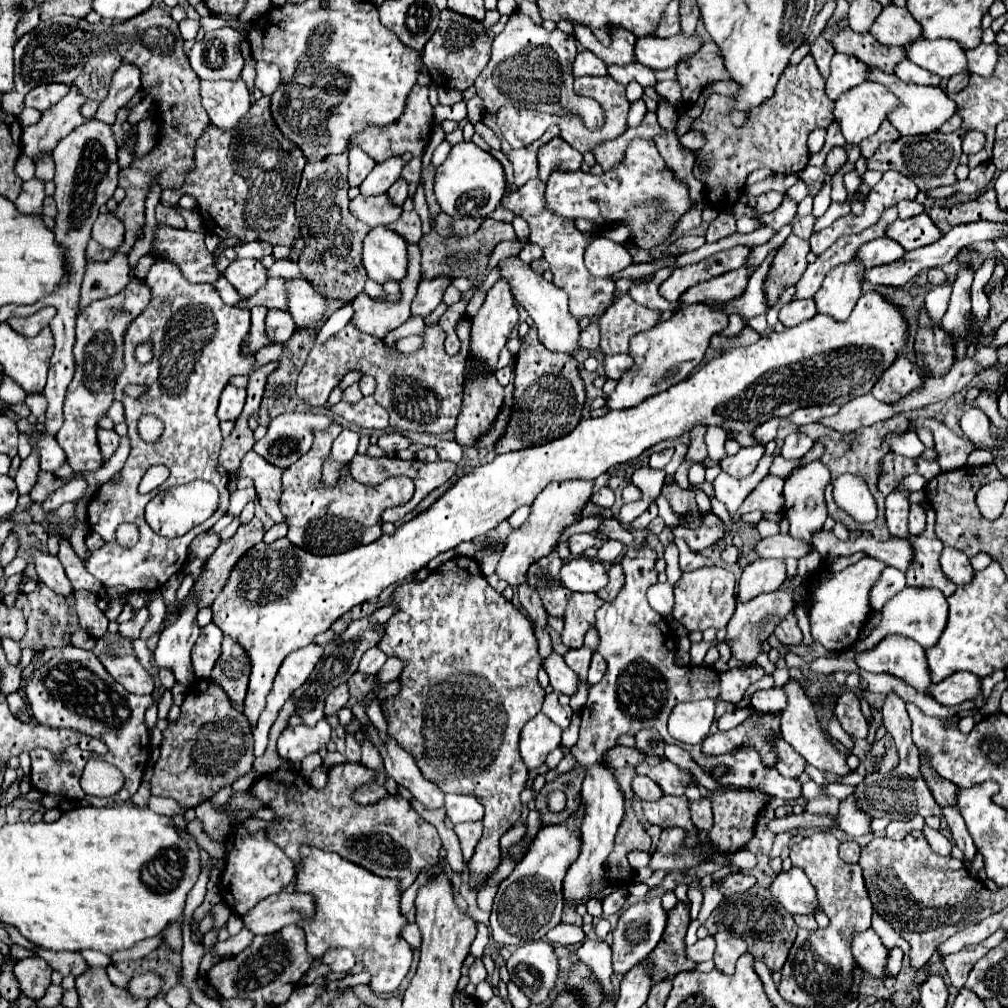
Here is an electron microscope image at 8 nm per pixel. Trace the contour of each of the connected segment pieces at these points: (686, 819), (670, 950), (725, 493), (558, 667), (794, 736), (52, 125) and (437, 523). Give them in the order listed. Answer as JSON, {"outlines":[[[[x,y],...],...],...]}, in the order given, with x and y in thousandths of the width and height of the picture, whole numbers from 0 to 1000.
{"outlines":[[[[659,790],[651,796],[637,796],[639,810],[645,817],[661,821],[681,823],[681,839],[692,837],[692,821],[685,812],[685,794],[681,790]]],[[[673,895],[663,905],[663,919],[661,925],[657,927],[657,935],[653,935],[649,946],[643,948],[647,974],[669,970],[673,964],[687,962],[691,957],[688,953],[683,953],[679,944],[679,929],[683,917],[685,917],[685,895]]],[[[760,450],[760,452],[754,456],[754,460],[752,460],[752,464],[748,466],[748,470],[742,472],[742,474],[736,474],[736,476],[730,476],[730,474],[726,474],[726,472],[720,470],[720,468],[714,468],[714,470],[712,470],[712,474],[706,478],[706,480],[708,480],[708,488],[710,488],[710,494],[720,500],[720,504],[722,504],[722,508],[724,508],[725,511],[729,511],[732,508],[734,500],[738,498],[738,494],[740,494],[740,492],[750,484],[750,480],[762,470],[762,464],[766,462],[766,458],[768,458],[770,452],[772,452],[772,450]]],[[[552,647],[540,655],[540,663],[546,671],[546,681],[552,685],[552,687],[558,687],[562,690],[569,690],[573,687],[573,681],[575,681],[575,673],[573,669],[569,669],[558,651],[554,651]]],[[[784,673],[784,675],[776,681],[776,685],[778,685],[778,688],[782,690],[782,700],[778,702],[778,706],[774,706],[774,726],[776,726],[776,732],[778,732],[784,740],[788,740],[788,744],[790,744],[792,748],[796,748],[796,750],[800,752],[800,756],[804,756],[804,758],[810,760],[812,764],[825,764],[825,766],[829,766],[829,768],[833,768],[833,770],[841,768],[843,762],[839,760],[839,752],[833,750],[833,748],[819,736],[815,724],[813,724],[812,718],[810,718],[808,698],[806,698],[806,694],[798,688],[796,681],[792,679],[792,675]]],[[[69,85],[69,91],[65,97],[62,97],[62,101],[58,101],[58,105],[44,109],[42,117],[36,123],[22,127],[22,149],[30,157],[40,151],[52,151],[60,137],[83,121],[79,107],[85,99],[87,97],[83,93],[77,93],[77,89]]],[[[865,288],[865,290],[857,292],[857,294],[851,298],[851,302],[847,304],[847,308],[845,308],[845,312],[843,312],[843,315],[841,315],[839,319],[831,319],[831,317],[823,315],[821,312],[810,312],[810,313],[804,315],[802,319],[796,319],[796,321],[792,321],[792,323],[788,323],[788,325],[778,325],[776,329],[764,329],[762,333],[756,333],[750,341],[746,341],[746,343],[742,343],[742,345],[726,345],[726,347],[722,347],[722,349],[718,349],[718,351],[712,351],[706,359],[702,359],[698,365],[694,365],[690,371],[687,371],[687,373],[681,375],[679,379],[667,383],[665,387],[659,387],[657,391],[649,391],[649,395],[641,395],[641,399],[635,399],[633,403],[629,403],[629,405],[625,405],[625,407],[607,407],[607,409],[603,409],[603,411],[597,413],[597,415],[583,415],[583,417],[577,417],[563,433],[558,433],[558,435],[554,435],[554,437],[550,437],[550,438],[544,438],[544,440],[538,440],[538,442],[530,442],[530,444],[522,444],[522,446],[514,446],[514,448],[504,448],[504,450],[492,452],[488,458],[484,458],[484,460],[480,460],[480,462],[474,462],[472,466],[468,466],[466,470],[462,470],[462,472],[458,472],[454,478],[450,478],[425,506],[417,508],[413,514],[409,514],[409,516],[401,518],[399,522],[395,522],[391,530],[387,530],[387,532],[385,532],[385,530],[379,530],[379,532],[377,532],[373,538],[369,538],[369,540],[355,542],[355,544],[351,544],[351,546],[345,546],[345,548],[339,548],[339,550],[331,550],[331,552],[315,552],[315,550],[308,550],[306,546],[300,546],[300,544],[292,542],[286,534],[276,534],[276,536],[270,538],[270,540],[264,540],[262,536],[256,538],[254,542],[250,542],[250,544],[234,558],[234,562],[230,563],[230,567],[228,567],[228,571],[226,571],[222,583],[218,585],[218,589],[214,591],[214,595],[210,597],[210,609],[212,609],[212,611],[210,611],[210,617],[212,617],[224,631],[228,631],[232,637],[238,637],[238,641],[244,645],[244,649],[246,649],[246,653],[248,653],[248,659],[250,659],[248,677],[246,677],[246,688],[244,688],[244,694],[242,694],[242,708],[246,710],[250,722],[254,720],[254,714],[256,714],[258,706],[260,706],[262,700],[264,700],[264,690],[266,690],[266,687],[270,685],[272,671],[274,671],[274,667],[276,667],[280,655],[282,655],[288,647],[306,641],[308,637],[312,637],[312,631],[313,631],[313,629],[323,627],[323,625],[329,621],[329,617],[331,617],[333,613],[337,613],[339,609],[343,609],[347,603],[351,603],[353,599],[371,595],[381,583],[385,583],[385,581],[389,581],[389,579],[393,579],[393,577],[401,577],[407,569],[411,569],[413,565],[421,563],[421,562],[423,562],[429,554],[433,554],[435,550],[452,544],[456,538],[464,538],[464,536],[470,536],[470,534],[474,534],[474,532],[480,532],[482,528],[486,528],[488,524],[492,524],[496,518],[500,518],[500,516],[502,516],[508,508],[512,508],[516,502],[528,502],[530,494],[532,494],[546,478],[591,476],[595,470],[599,470],[601,466],[605,466],[611,458],[615,460],[615,458],[629,456],[629,454],[633,454],[641,444],[645,444],[645,442],[649,442],[649,440],[653,440],[653,438],[657,438],[657,437],[673,435],[673,433],[685,429],[687,423],[690,423],[690,421],[708,421],[708,423],[716,423],[720,429],[724,429],[724,427],[730,427],[730,429],[734,429],[734,427],[744,427],[744,429],[746,429],[750,423],[762,419],[764,415],[770,415],[770,413],[784,413],[788,407],[792,407],[792,405],[796,405],[796,403],[815,403],[815,401],[831,401],[831,403],[837,403],[837,401],[843,399],[845,395],[851,395],[851,393],[855,393],[855,391],[861,391],[861,389],[867,385],[867,381],[869,381],[871,375],[877,371],[877,367],[887,361],[887,355],[891,355],[891,351],[895,351],[895,347],[899,345],[899,339],[901,339],[901,319],[899,319],[899,315],[897,315],[895,306],[893,306],[891,302],[883,300],[883,298],[881,298],[879,294],[875,294],[873,290]]]]}

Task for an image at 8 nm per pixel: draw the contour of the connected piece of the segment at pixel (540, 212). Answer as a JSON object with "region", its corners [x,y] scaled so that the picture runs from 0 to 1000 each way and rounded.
{"region":[[[528,177],[514,188],[506,188],[498,196],[498,204],[506,208],[512,214],[518,214],[526,222],[526,240],[534,242],[540,248],[540,256],[546,262],[546,268],[550,272],[550,284],[558,286],[563,292],[565,298],[565,310],[571,315],[583,313],[589,315],[593,312],[599,312],[601,306],[607,302],[609,294],[609,278],[605,276],[589,276],[581,264],[579,264],[579,248],[589,238],[587,230],[575,230],[569,224],[569,218],[552,214],[542,208],[540,204],[540,181],[536,177]]]}

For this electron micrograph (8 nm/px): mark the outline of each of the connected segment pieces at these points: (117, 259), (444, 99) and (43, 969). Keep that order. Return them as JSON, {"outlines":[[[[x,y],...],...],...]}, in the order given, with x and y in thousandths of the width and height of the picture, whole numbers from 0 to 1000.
{"outlines":[[[[113,252],[105,260],[87,258],[81,280],[79,306],[87,304],[93,298],[101,298],[121,290],[127,280],[129,280],[129,266],[127,266],[127,256],[123,252]]],[[[436,87],[435,89],[435,100],[438,104],[446,105],[458,99],[458,90],[441,89],[441,87]]],[[[30,948],[14,956],[14,968],[18,970],[20,982],[30,990],[42,990],[50,978],[52,960],[40,948]]]]}

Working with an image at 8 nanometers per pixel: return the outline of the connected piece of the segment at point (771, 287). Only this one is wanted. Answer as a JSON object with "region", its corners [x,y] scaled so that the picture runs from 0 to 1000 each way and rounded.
{"region":[[[790,232],[782,234],[780,240],[772,246],[762,278],[758,282],[762,304],[766,304],[776,292],[776,284],[788,284],[792,276],[798,272],[802,260],[800,254],[804,250],[804,240],[792,236]]]}

